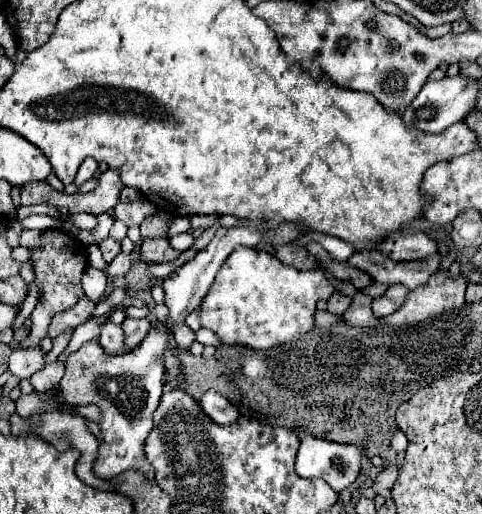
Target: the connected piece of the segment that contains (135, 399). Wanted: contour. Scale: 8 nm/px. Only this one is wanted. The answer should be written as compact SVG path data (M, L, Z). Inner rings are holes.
M166 324L150 328L142 344L130 350L126 356L106 356L102 346L96 340L90 340L66 360L66 374L60 382L64 404L72 408L94 404L100 408L100 446L94 462L94 476L102 480L112 480L126 470L138 470L148 482L154 482L154 466L146 460L144 442L154 428L152 414L162 396L162 354L166 350L168 334L170 328Z

